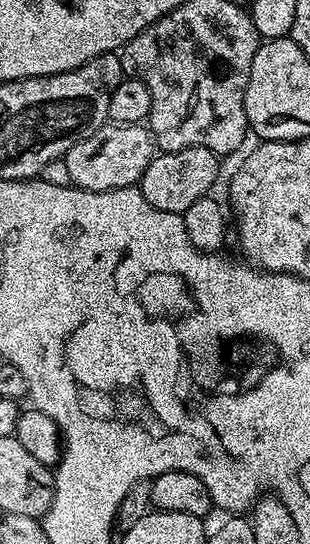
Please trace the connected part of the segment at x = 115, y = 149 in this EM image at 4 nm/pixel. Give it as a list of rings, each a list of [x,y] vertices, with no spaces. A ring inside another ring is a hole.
[[[113,123],[97,129],[90,137],[78,141],[63,159],[70,173],[70,184],[84,191],[113,191],[119,187],[137,186],[150,161],[158,154],[156,140],[147,126],[139,123]]]

